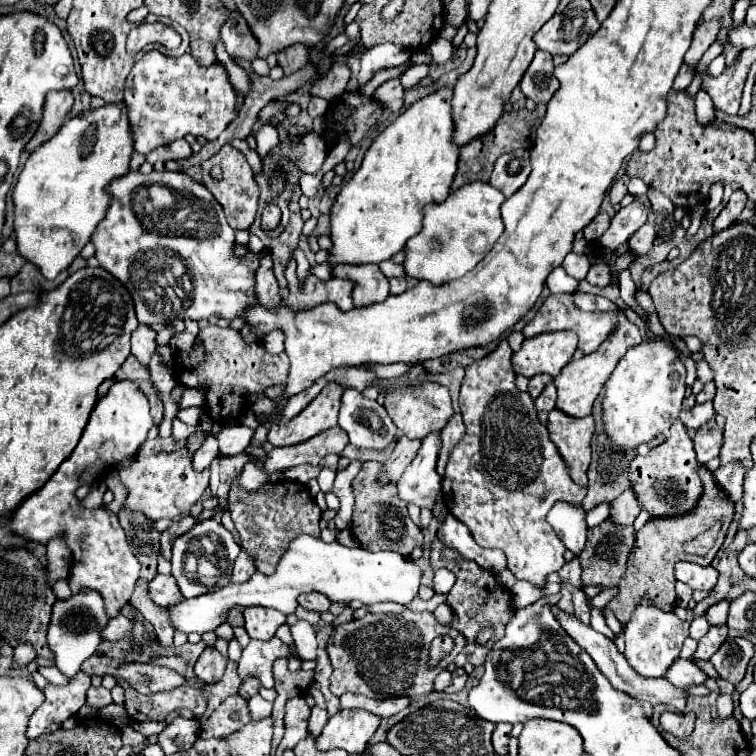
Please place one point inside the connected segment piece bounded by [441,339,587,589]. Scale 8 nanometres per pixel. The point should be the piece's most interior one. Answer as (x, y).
(502, 478)

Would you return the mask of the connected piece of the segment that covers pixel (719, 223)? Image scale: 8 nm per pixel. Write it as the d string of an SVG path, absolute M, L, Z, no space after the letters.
M741 189L735 191L735 193L731 195L729 203L723 207L723 211L721 211L721 213L717 215L717 219L713 221L713 231L719 233L719 231L727 229L729 225L733 225L733 221L741 215L745 203L747 203L747 195L745 195L745 191L741 191Z

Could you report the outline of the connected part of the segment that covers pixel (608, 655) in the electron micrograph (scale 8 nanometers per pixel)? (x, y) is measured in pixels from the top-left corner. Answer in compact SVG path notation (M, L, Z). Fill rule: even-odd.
M551 607L551 609L553 609L553 613L555 613L555 617L559 619L559 625L563 625L565 633L569 633L569 637L573 637L573 641L577 641L577 645L581 645L581 649L585 649L585 651L591 655L591 659L595 661L597 669L609 679L609 683L611 683L615 689L621 689L621 691L625 691L627 695L631 695L631 697L635 697L635 699L639 699L639 701L647 701L647 703L651 703L651 705L667 705L667 707L673 707L673 709L677 709L677 711L683 711L683 709L685 709L685 705L687 705L687 691L685 691L685 689L677 689L675 685L671 685L671 683L665 681L665 679L645 679L645 677L641 677L637 671L633 671L633 669L629 667L629 663L627 663L625 657L617 651L617 647L615 647L615 643L613 643L611 639L607 639L605 635L593 631L589 625L583 625L575 615L563 613L563 611L557 609L557 607Z

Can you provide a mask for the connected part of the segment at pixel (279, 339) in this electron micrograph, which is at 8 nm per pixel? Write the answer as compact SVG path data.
M277 331L267 333L267 335L263 337L263 345L265 345L265 349L267 349L271 355L277 355L279 351L284 351L283 333L277 333Z

